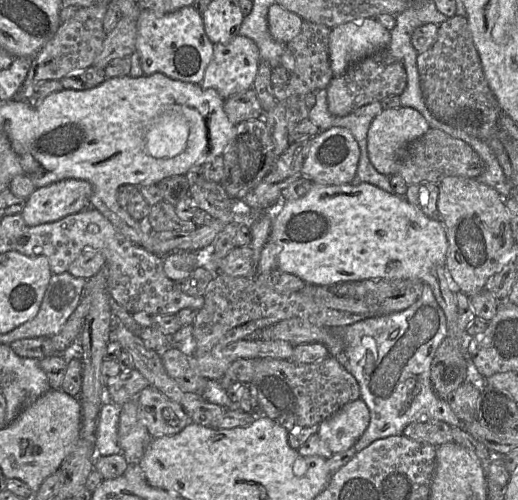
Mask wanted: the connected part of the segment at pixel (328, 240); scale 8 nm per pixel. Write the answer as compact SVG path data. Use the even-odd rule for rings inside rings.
M367 182L359 185L351 185L350 183L341 185L323 185L313 183L309 192L303 197L296 200L283 201L281 203L281 207L277 210L277 215L274 217L271 224L271 239L273 239L273 241L279 246L278 268L283 272L301 278L306 285L333 286L344 282L355 282L367 279L416 279L428 284L433 291L437 303L445 313L448 336L457 342L467 363L468 347L473 337L467 333L466 329L459 328L458 309L455 295L450 291L444 275L448 252L448 240L445 233L445 226L443 223L427 217L407 200L401 199L399 196Z

